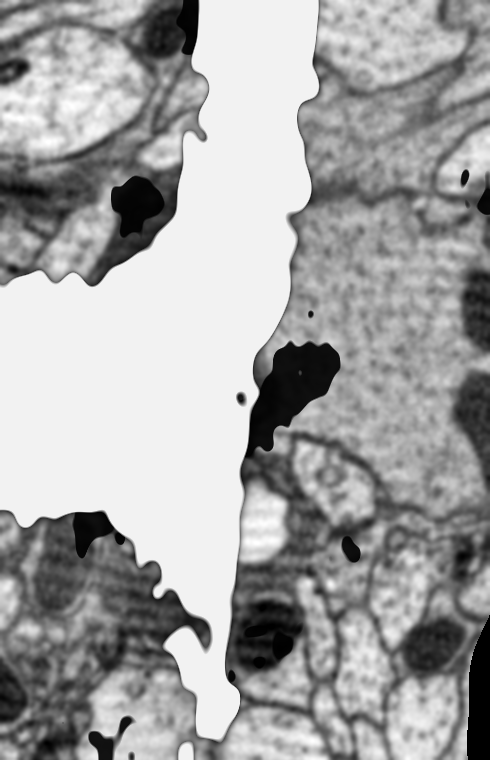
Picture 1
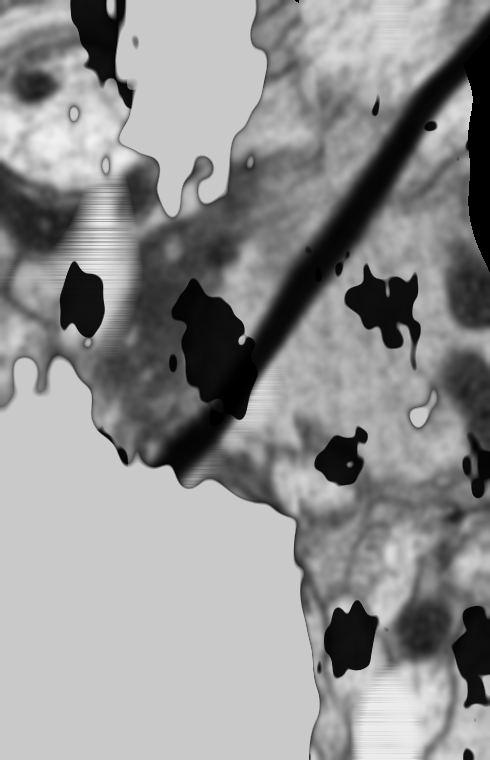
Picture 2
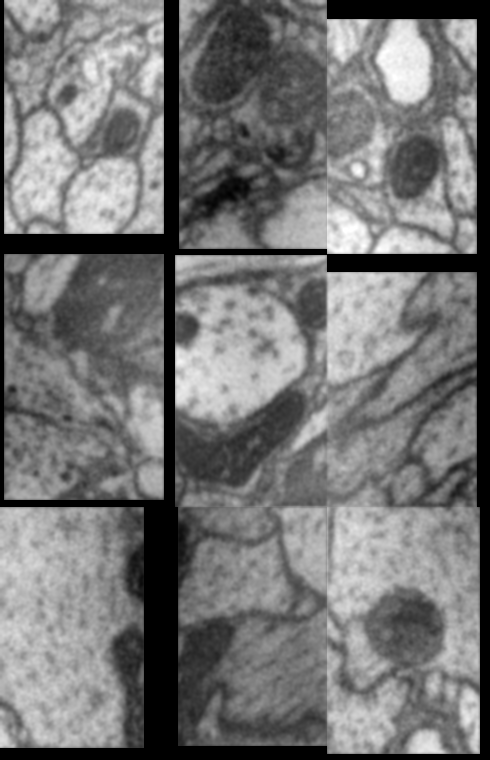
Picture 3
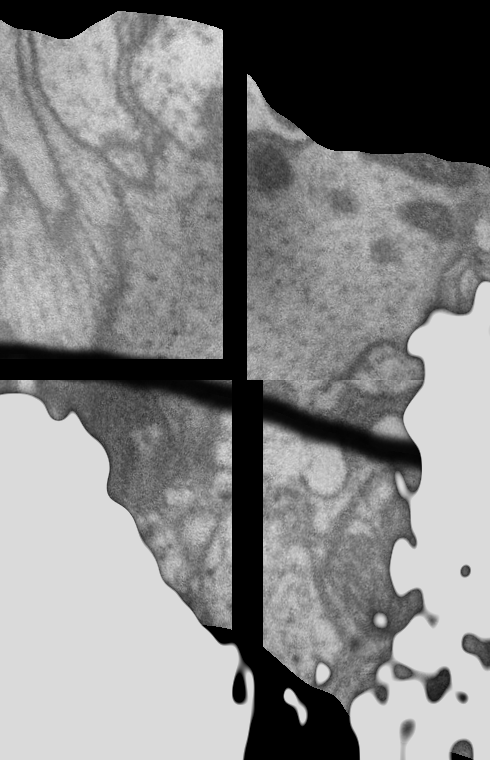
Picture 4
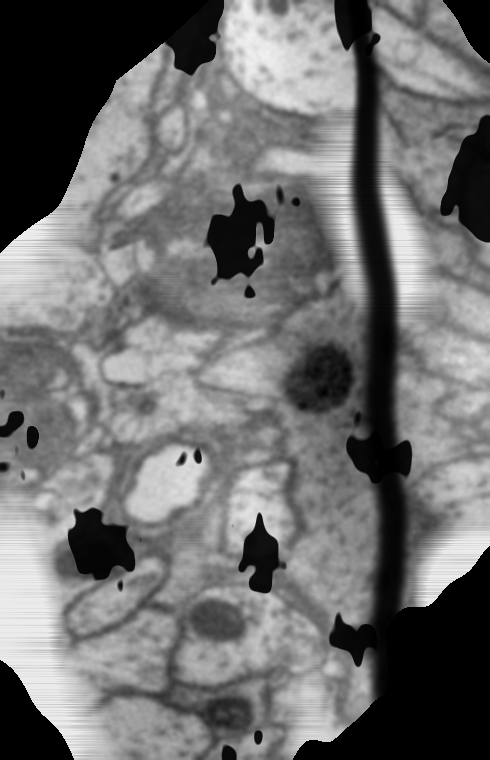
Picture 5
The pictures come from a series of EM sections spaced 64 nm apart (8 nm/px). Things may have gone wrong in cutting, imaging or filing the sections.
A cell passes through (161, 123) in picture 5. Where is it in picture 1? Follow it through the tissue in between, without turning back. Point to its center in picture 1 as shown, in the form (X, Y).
(18, 245)

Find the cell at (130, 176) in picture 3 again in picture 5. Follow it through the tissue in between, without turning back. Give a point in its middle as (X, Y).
(144, 738)

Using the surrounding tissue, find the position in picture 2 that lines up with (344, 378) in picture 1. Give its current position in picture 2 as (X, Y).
(320, 340)

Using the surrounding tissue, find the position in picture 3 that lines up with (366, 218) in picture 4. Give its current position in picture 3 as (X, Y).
(123, 677)

